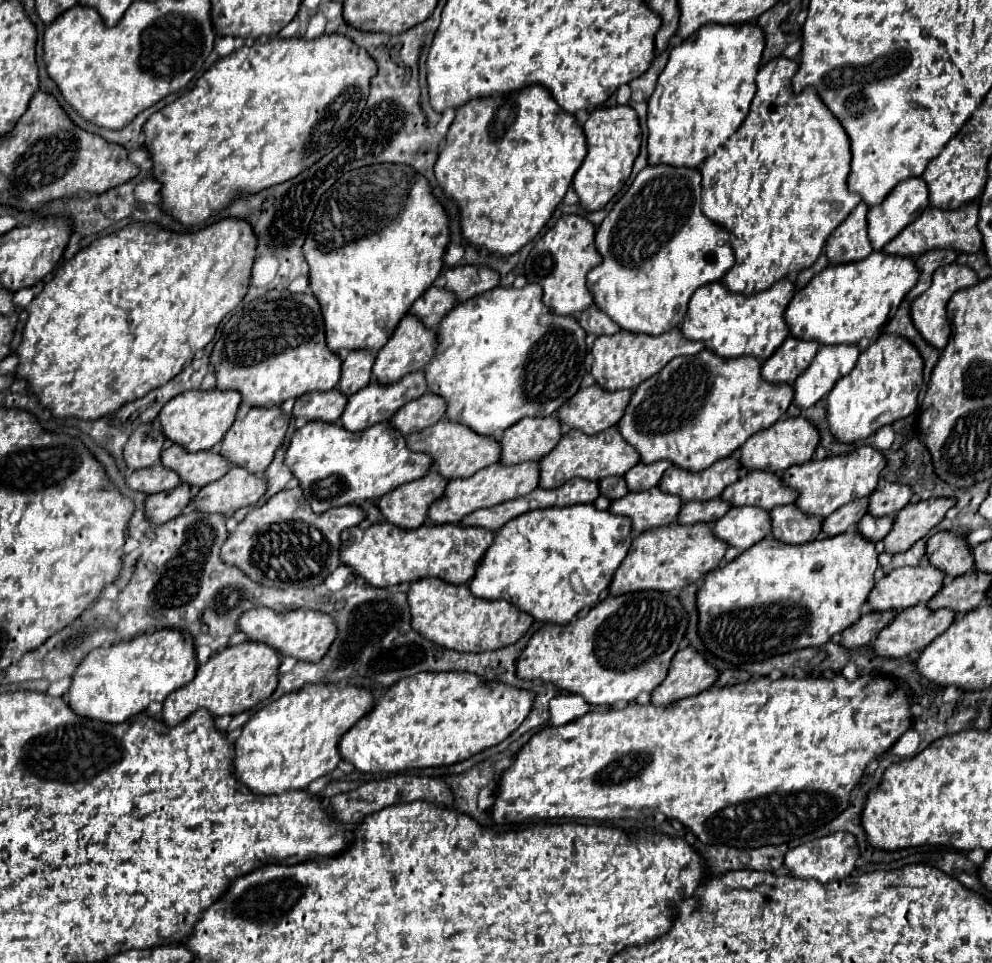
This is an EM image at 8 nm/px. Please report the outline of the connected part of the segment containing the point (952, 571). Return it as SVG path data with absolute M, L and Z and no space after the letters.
M936 533L926 541L926 557L932 567L948 577L960 577L974 567L972 553L962 537L952 533Z

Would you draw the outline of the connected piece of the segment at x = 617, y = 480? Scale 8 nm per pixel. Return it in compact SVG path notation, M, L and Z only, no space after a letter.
M606 477L606 479L602 479L600 481L600 493L604 497L608 497L610 501L614 501L618 497L624 497L628 493L624 477Z

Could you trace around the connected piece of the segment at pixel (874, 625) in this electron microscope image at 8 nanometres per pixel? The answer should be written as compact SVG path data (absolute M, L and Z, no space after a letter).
M892 611L866 613L854 625L850 625L848 629L842 631L840 647L844 647L844 649L856 649L856 647L868 645L892 619L894 619Z

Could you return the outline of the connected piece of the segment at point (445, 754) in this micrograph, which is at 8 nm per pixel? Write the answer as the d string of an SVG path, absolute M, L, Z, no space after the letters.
M450 671L450 673L418 673L412 677L404 677L394 683L384 697L380 697L374 707L362 717L350 731L340 739L340 757L342 761L354 765L356 771L362 773L400 773L408 769L422 767L442 767L434 763L458 763L482 749L488 749L500 741L504 741L512 731L520 727L532 707L534 693L508 687L496 681L484 681L478 675L466 671Z

